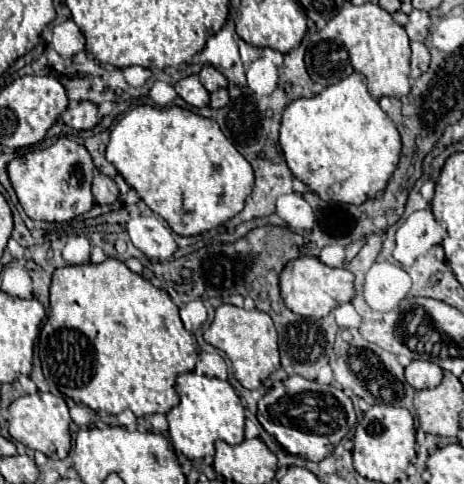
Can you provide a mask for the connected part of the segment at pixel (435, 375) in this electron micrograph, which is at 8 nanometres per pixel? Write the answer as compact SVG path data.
M411 361L409 367L405 367L405 379L411 387L419 389L433 389L441 383L443 371L431 361Z

